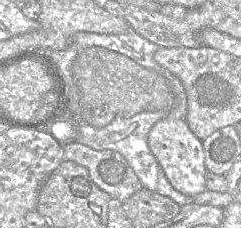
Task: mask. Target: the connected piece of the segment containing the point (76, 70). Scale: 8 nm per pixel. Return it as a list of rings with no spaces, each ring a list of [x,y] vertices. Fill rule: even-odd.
[[[130,30],[119,35],[77,32],[62,51],[37,48],[20,53],[34,54],[53,69],[62,98],[60,115],[61,118],[69,117],[67,124],[76,126],[76,142],[98,151],[107,149],[118,152],[132,167],[143,188],[171,198],[181,208],[189,203],[190,199],[173,188],[147,142],[148,134],[156,122],[166,118],[185,120],[187,115],[187,96],[182,82],[154,60],[154,53],[159,48],[159,45]]]

